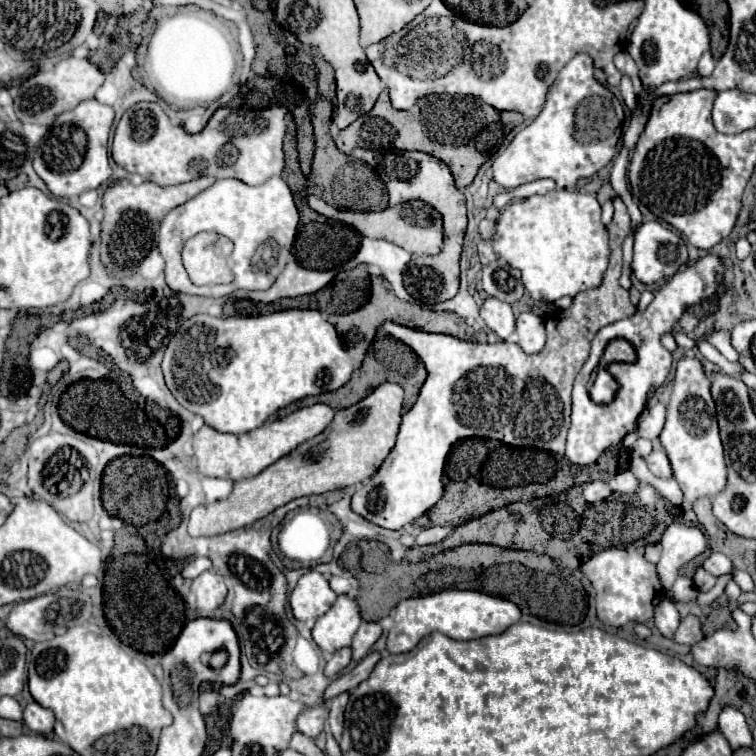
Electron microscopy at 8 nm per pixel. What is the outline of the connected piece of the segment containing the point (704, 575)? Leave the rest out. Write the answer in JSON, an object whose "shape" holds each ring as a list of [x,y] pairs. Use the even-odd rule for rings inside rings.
{"shape":[[[699,566],[697,568],[697,572],[695,572],[695,576],[693,576],[693,580],[695,580],[695,586],[701,590],[701,592],[707,592],[707,590],[711,590],[713,586],[715,586],[715,576],[713,574],[709,574],[703,566]]]}

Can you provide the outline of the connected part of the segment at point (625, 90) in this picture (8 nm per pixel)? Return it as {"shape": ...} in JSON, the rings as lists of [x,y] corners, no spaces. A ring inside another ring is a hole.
{"shape":[[[623,76],[619,88],[621,88],[621,94],[623,94],[625,104],[627,104],[631,110],[635,110],[635,90],[633,90],[633,84],[631,84],[629,76]]]}

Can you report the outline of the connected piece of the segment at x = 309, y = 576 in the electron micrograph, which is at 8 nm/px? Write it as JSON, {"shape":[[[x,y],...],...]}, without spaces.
{"shape":[[[311,570],[299,578],[289,602],[297,620],[315,620],[333,606],[335,598],[337,594],[331,590],[327,578]]]}

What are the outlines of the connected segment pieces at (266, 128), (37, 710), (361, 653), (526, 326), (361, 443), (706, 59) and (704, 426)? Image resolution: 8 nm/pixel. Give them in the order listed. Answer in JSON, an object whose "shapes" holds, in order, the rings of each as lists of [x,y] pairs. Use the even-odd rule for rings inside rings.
{"shapes":[[[[139,102],[119,120],[111,156],[127,172],[137,172],[159,186],[183,184],[207,174],[213,178],[239,178],[249,186],[257,186],[285,168],[285,114],[283,106],[265,110],[219,108],[199,134],[189,134],[183,126],[171,124],[159,104]]],[[[29,702],[23,708],[23,722],[37,734],[49,734],[55,724],[55,716],[51,710],[43,708],[37,702]]],[[[363,622],[353,636],[353,644],[351,644],[353,660],[365,658],[371,652],[373,644],[379,640],[379,636],[381,636],[381,624],[379,622]]],[[[521,312],[517,316],[517,344],[527,354],[535,354],[545,346],[543,320],[533,312]]],[[[393,382],[377,386],[361,402],[337,410],[329,428],[315,438],[299,444],[291,454],[283,456],[275,464],[267,466],[255,478],[245,478],[235,482],[235,488],[229,498],[197,506],[189,518],[191,536],[217,536],[229,530],[249,526],[255,520],[265,518],[275,508],[309,494],[323,494],[329,490],[341,490],[357,482],[365,482],[379,466],[385,462],[389,452],[395,446],[403,410],[403,388]]],[[[711,52],[703,54],[703,58],[699,60],[699,66],[697,66],[697,72],[699,72],[701,76],[709,76],[709,74],[713,72],[713,68],[715,68],[715,60],[713,60]]],[[[681,358],[677,364],[673,392],[667,404],[667,422],[659,440],[671,460],[673,476],[685,494],[685,510],[691,508],[693,500],[701,496],[715,496],[725,488],[727,468],[719,438],[715,402],[711,398],[711,380],[697,358]]]]}

